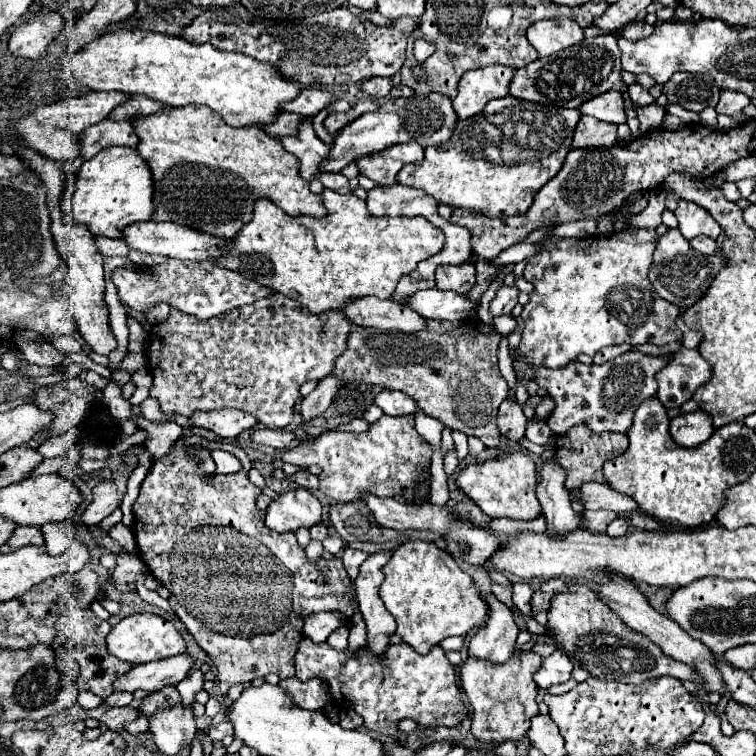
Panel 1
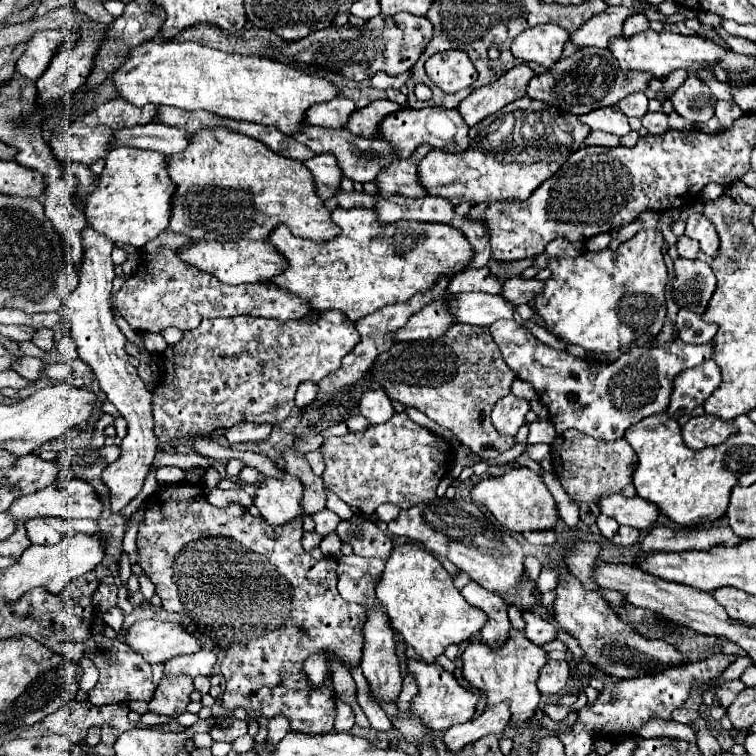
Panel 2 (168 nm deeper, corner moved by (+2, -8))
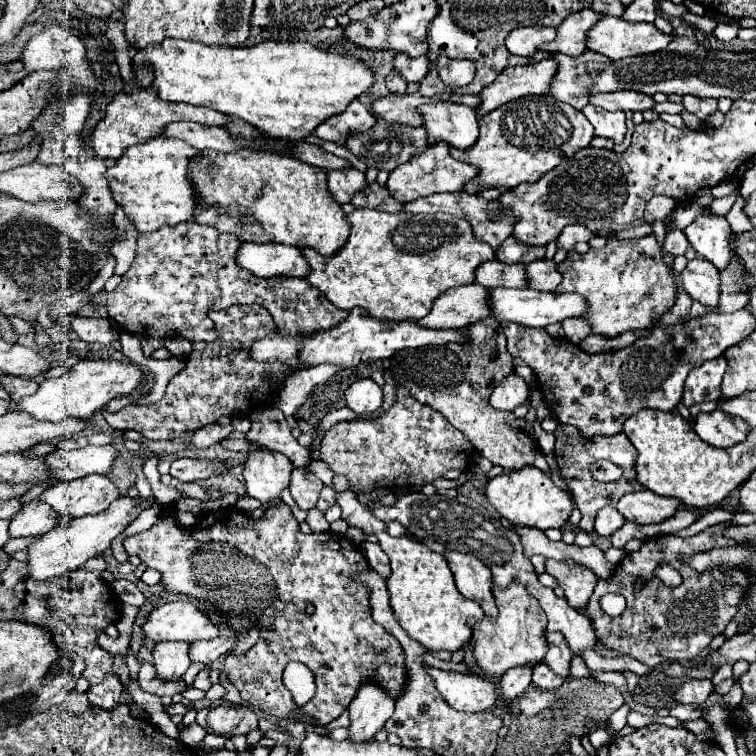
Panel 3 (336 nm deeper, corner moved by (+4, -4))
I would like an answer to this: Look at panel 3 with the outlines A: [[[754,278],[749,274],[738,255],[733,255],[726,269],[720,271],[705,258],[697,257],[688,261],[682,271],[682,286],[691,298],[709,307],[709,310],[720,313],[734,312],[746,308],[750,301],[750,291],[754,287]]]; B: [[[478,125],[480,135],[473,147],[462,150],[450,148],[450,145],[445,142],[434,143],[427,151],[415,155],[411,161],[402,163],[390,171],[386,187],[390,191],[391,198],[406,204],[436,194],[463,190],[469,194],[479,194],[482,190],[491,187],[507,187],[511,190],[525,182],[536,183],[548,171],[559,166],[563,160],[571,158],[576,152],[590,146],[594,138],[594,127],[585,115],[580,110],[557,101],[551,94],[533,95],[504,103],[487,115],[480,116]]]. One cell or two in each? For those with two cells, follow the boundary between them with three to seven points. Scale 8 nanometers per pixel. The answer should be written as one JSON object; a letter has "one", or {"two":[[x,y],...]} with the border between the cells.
{"A":{"two":[[720,272],[718,291],[717,310]]},"B":{"two":[[450,148],[449,152],[455,158],[468,161],[478,169],[478,173],[464,189]]}}

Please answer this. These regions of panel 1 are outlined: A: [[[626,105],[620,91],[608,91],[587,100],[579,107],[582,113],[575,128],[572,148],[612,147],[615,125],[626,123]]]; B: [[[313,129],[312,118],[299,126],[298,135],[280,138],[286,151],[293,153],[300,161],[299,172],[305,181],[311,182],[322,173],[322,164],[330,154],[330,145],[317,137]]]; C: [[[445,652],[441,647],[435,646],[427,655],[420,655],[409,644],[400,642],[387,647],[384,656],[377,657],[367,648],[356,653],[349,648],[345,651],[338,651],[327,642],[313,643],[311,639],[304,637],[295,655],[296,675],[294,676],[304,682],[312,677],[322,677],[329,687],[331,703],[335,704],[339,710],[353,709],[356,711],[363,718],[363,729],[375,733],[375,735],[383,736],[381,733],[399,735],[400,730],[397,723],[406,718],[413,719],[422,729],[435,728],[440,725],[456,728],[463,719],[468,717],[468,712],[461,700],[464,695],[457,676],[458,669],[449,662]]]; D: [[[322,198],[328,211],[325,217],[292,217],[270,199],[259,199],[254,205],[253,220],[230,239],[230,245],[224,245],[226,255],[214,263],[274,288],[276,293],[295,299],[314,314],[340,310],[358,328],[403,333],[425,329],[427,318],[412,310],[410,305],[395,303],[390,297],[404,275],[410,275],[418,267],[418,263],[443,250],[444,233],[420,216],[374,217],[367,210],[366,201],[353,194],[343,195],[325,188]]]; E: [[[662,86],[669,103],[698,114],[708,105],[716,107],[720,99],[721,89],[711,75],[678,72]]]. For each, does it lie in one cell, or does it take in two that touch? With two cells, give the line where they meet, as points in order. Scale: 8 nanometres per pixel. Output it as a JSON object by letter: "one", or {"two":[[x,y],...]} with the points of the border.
{"A":{"two":[[582,115],[594,116],[599,120],[611,122],[614,125]]},"B":"one","C":"one","D":{"two":[[390,298],[380,299],[371,295],[361,296],[351,301],[341,311]]},"E":"one"}

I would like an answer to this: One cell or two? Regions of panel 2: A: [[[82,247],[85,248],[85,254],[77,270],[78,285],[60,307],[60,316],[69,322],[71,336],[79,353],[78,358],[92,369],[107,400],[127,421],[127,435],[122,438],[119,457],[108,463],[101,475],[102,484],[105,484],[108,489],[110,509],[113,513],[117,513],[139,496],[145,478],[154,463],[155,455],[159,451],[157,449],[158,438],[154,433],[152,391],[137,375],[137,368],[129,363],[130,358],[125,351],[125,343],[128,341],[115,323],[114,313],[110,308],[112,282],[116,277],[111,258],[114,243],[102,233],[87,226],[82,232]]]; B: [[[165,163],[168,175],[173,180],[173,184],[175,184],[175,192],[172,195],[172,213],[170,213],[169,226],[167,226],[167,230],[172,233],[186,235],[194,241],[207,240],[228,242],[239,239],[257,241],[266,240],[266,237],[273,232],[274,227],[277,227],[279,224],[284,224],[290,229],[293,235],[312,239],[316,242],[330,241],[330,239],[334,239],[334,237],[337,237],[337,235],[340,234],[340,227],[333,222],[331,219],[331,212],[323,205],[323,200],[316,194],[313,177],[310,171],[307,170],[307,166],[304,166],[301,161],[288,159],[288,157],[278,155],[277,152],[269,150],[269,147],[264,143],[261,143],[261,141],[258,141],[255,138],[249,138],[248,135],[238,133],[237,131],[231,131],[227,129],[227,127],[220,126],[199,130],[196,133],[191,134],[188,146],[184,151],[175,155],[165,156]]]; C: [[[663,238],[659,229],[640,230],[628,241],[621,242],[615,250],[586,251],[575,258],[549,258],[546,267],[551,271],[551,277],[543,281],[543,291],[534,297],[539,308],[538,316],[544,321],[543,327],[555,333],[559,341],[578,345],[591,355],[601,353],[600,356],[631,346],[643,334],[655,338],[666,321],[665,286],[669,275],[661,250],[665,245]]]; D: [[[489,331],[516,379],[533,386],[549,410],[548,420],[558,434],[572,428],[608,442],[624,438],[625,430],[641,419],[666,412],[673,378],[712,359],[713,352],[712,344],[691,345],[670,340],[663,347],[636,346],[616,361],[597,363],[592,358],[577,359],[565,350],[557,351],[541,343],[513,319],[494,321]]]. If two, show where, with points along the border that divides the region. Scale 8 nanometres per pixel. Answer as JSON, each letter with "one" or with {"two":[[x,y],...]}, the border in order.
{"A":"one","B":"one","C":"one","D":"one"}

